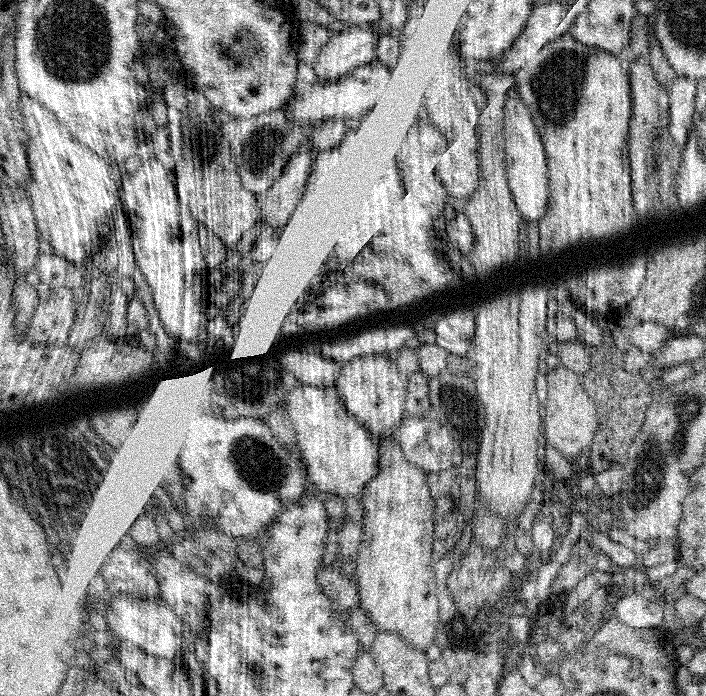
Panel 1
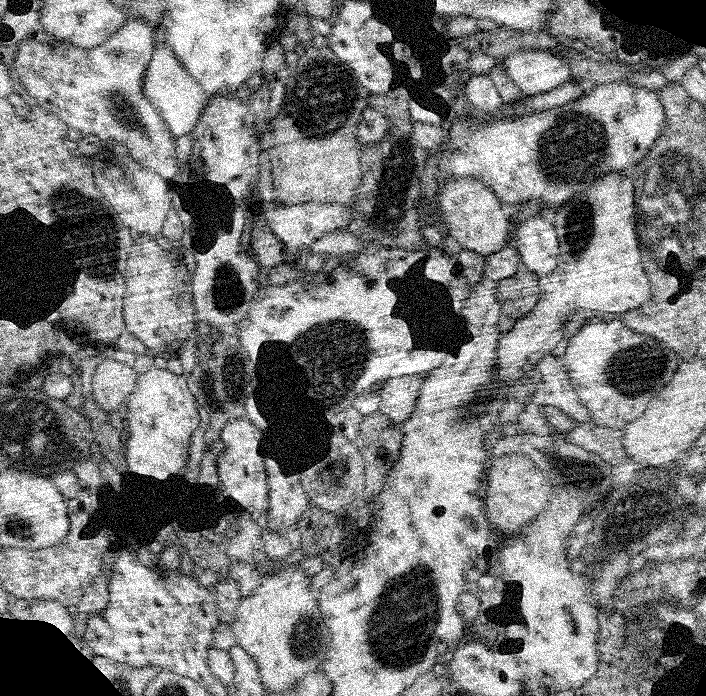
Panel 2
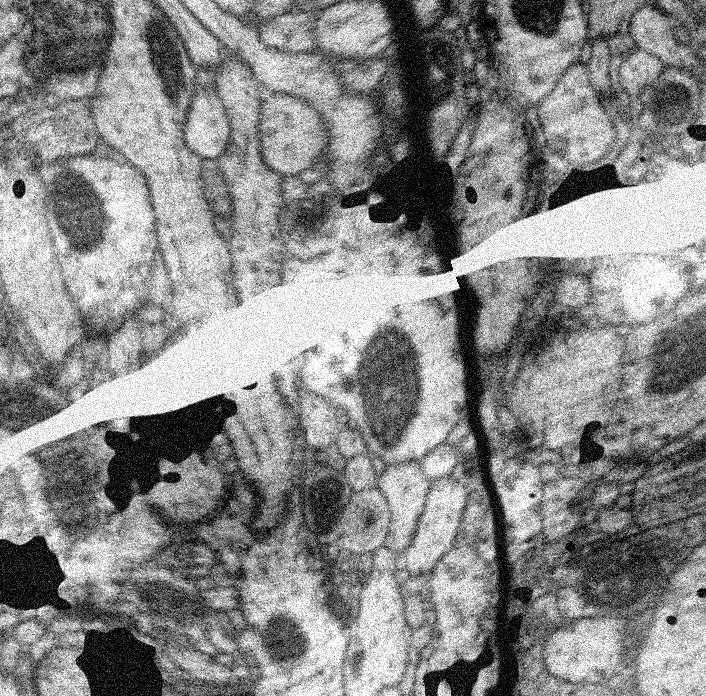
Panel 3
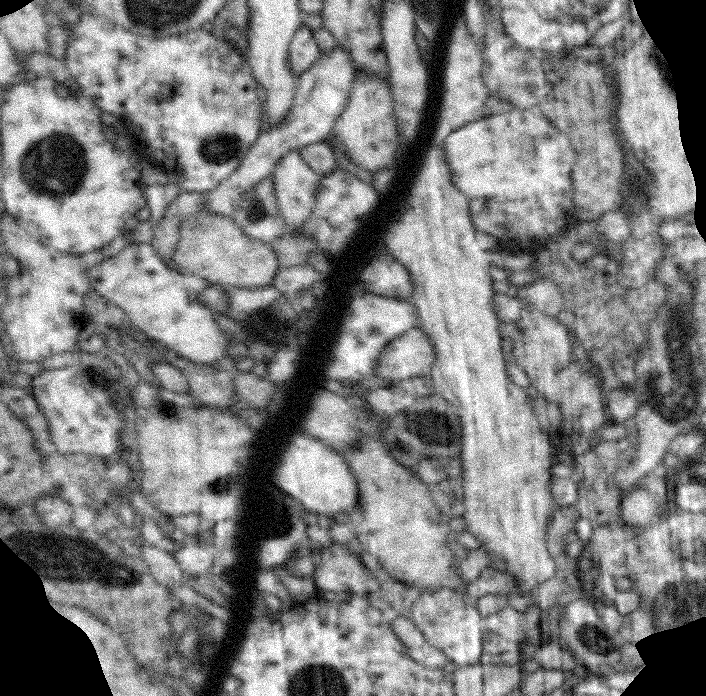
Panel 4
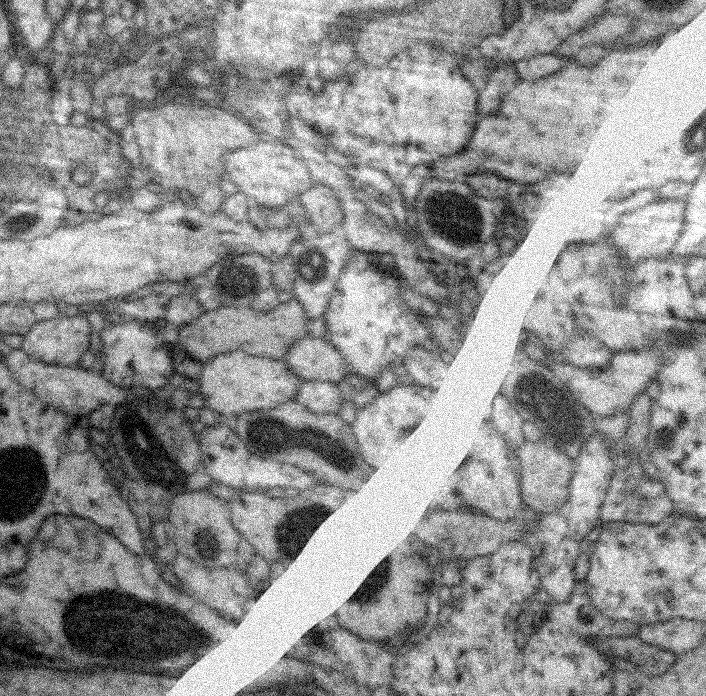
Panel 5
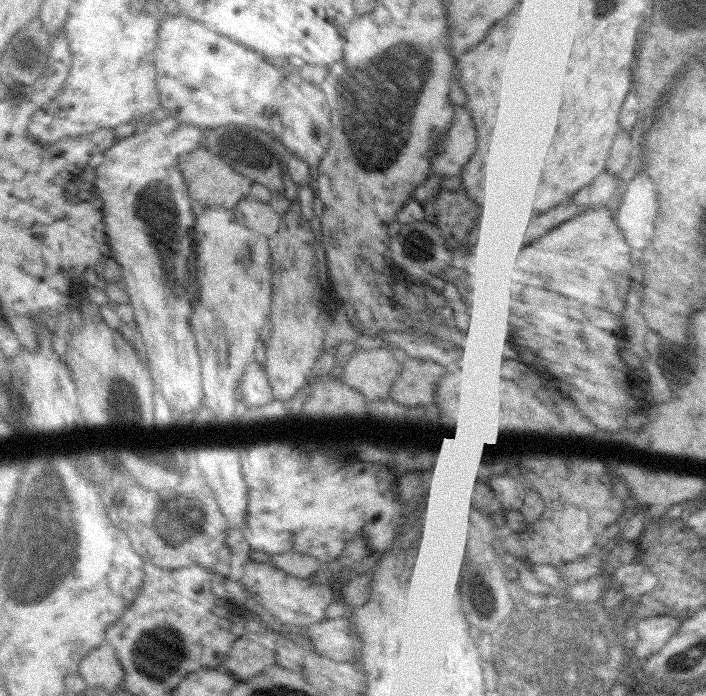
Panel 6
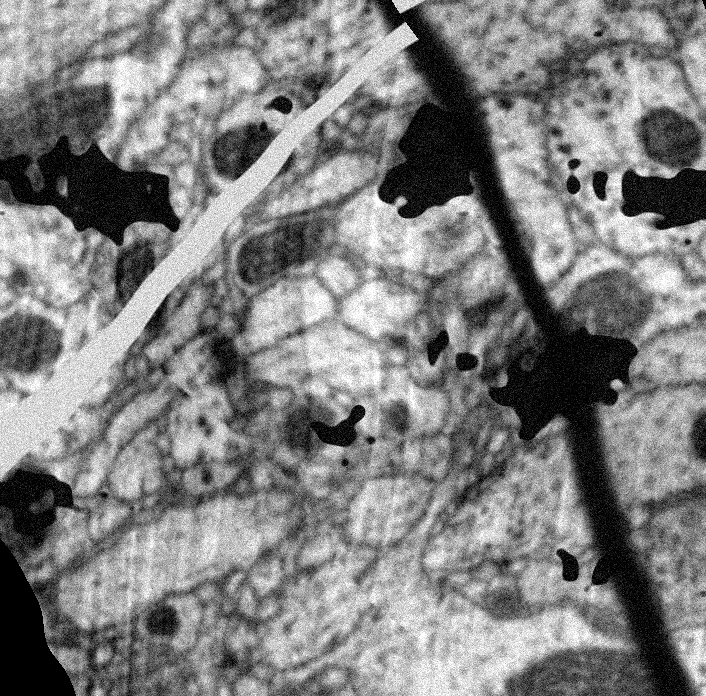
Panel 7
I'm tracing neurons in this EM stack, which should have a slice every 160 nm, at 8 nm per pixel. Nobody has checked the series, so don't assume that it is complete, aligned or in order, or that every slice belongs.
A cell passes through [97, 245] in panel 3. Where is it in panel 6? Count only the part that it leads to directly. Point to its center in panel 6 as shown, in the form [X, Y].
[560, 290]

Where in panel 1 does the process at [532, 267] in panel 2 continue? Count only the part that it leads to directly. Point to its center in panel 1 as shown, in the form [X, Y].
[526, 165]

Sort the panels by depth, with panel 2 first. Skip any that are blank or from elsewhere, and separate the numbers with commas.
2, 3, 1, 4, 5, 7, 6

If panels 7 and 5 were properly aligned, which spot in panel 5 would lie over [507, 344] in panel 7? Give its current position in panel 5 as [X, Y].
[431, 288]

